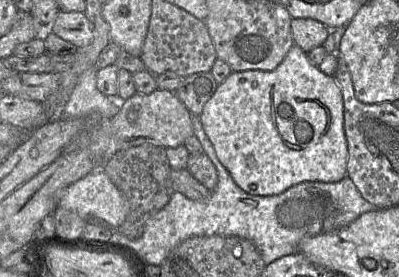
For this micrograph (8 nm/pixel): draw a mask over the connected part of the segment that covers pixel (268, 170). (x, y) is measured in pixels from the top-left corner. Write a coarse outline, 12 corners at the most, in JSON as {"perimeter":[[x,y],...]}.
{"perimeter":[[295,44],[199,120],[249,194],[347,176],[341,89]]}

